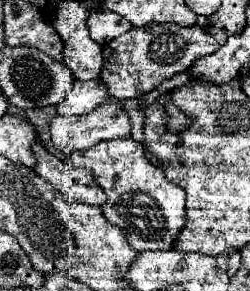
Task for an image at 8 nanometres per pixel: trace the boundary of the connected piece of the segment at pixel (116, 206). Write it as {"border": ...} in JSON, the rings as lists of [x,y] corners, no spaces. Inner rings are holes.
{"border":[[[119,137],[111,141],[101,141],[87,151],[77,151],[71,155],[71,163],[77,167],[91,169],[97,185],[105,191],[107,203],[103,215],[109,223],[117,225],[129,245],[137,251],[147,249],[173,249],[177,235],[185,227],[185,191],[163,175],[163,169],[151,165],[145,157],[143,145],[133,137]]]}

